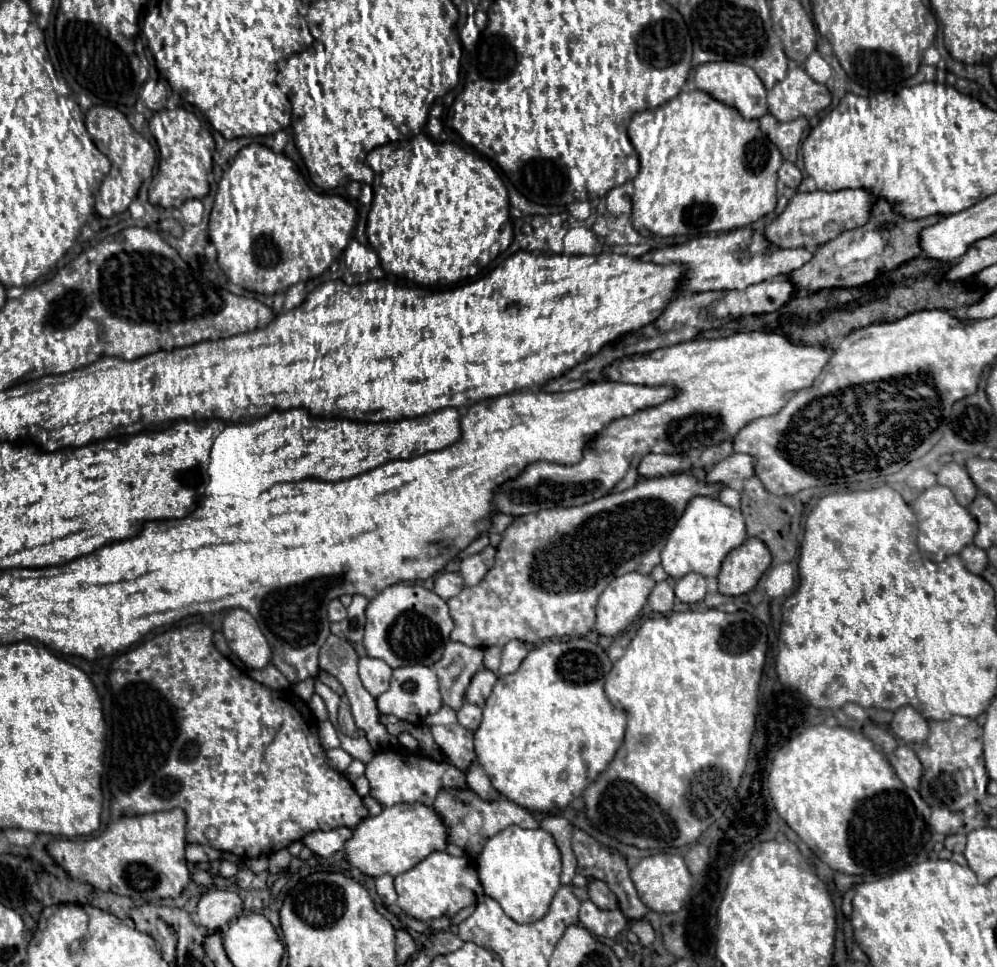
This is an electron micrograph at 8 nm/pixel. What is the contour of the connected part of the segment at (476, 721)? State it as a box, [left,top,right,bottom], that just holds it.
[456,703,482,731]

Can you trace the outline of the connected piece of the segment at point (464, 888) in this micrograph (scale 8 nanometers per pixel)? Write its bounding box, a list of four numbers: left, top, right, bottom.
[394,851,484,921]

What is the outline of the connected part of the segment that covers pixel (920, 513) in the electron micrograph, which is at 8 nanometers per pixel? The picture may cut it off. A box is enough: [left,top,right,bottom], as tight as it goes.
[912,485,978,561]

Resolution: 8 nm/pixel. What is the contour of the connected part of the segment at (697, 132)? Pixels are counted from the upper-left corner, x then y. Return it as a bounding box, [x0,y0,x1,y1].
[627,89,782,236]

